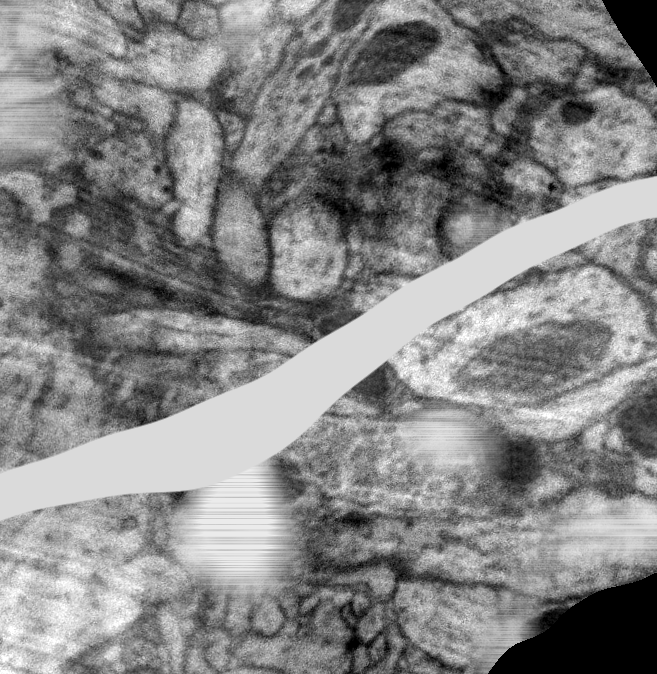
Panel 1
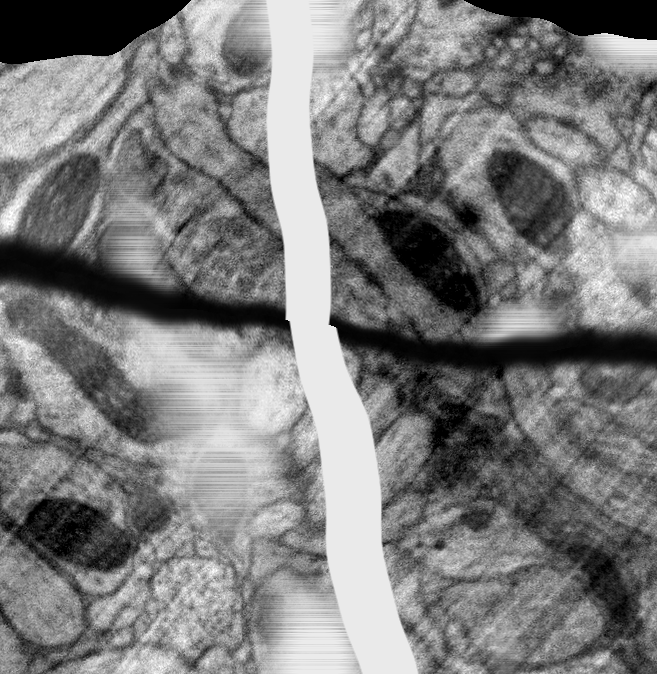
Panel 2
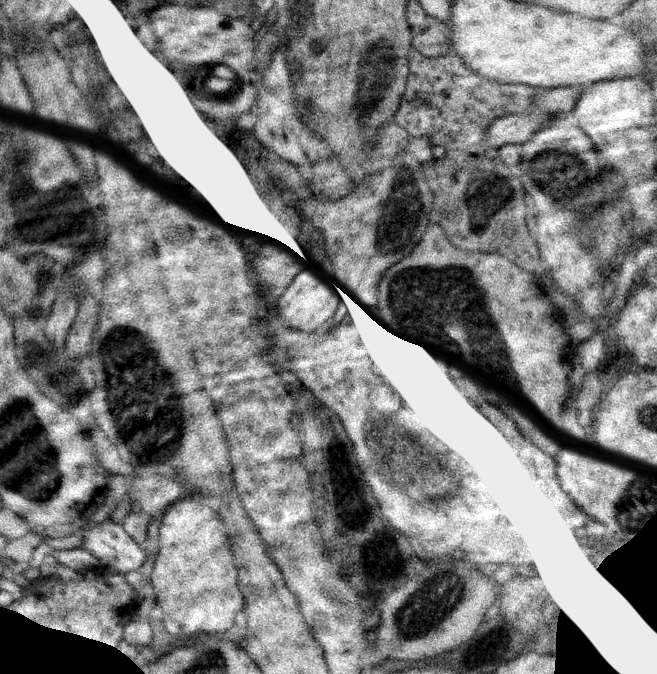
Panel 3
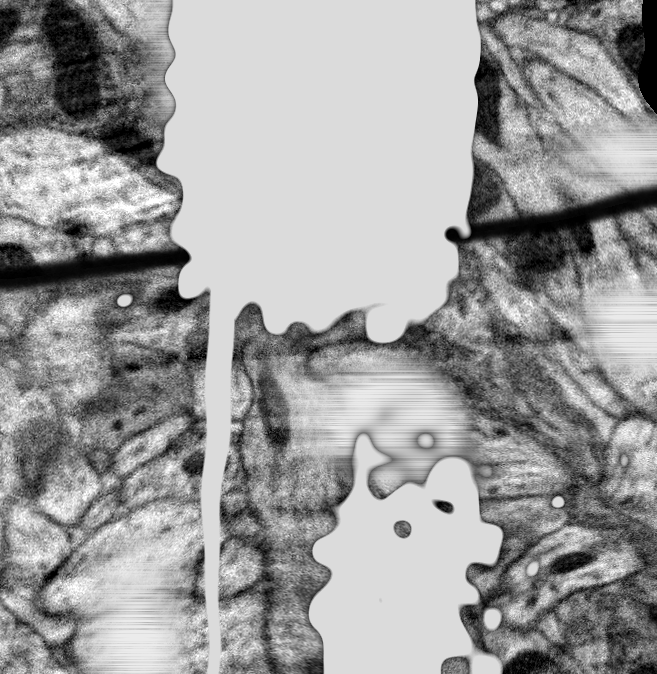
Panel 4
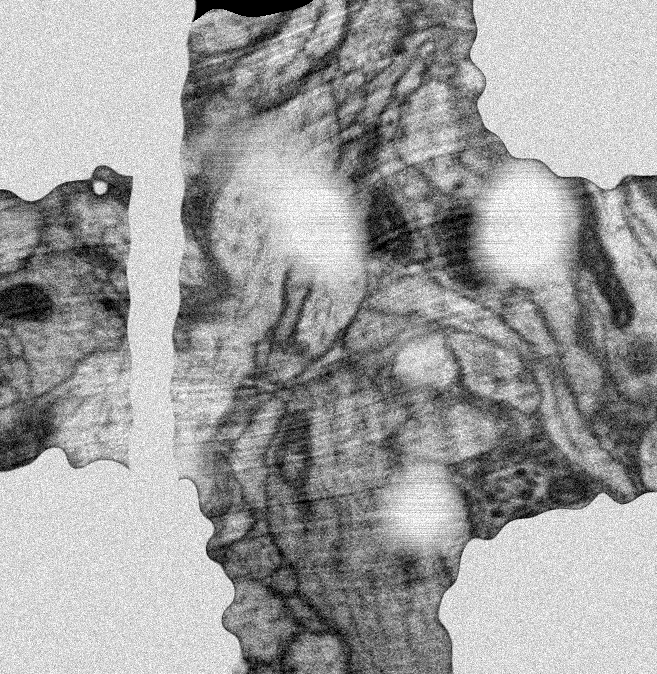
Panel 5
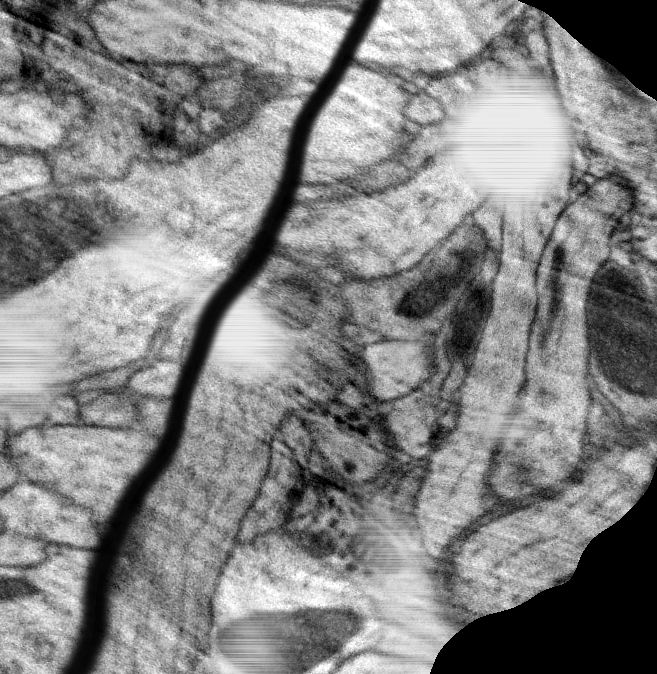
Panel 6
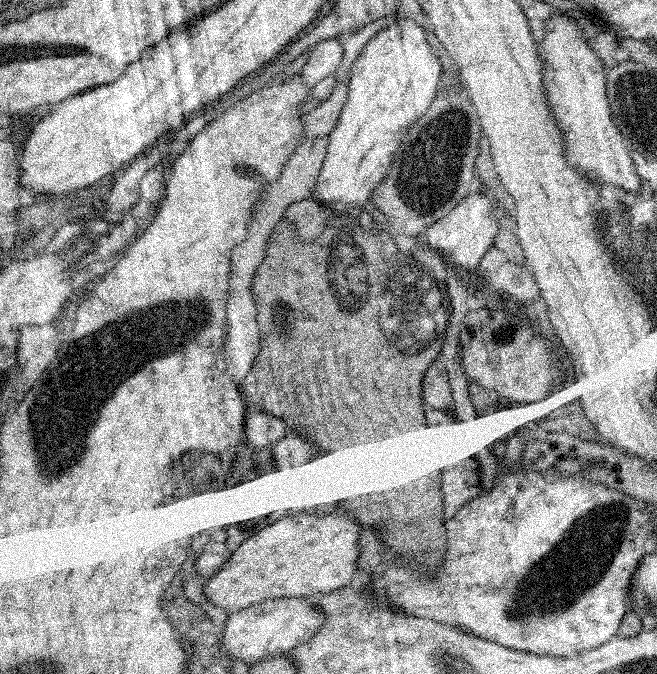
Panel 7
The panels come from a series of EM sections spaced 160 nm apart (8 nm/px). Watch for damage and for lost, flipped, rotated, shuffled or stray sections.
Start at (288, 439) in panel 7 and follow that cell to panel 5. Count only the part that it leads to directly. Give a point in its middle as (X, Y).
(257, 557)

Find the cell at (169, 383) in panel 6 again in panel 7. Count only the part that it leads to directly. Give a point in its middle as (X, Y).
(262, 429)

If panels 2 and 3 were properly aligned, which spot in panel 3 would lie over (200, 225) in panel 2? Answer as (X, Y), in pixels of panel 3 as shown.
(291, 510)

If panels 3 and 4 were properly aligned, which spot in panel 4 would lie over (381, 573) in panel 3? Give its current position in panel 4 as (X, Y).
(78, 99)

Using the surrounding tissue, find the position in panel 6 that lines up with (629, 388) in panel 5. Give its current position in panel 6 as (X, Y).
(488, 493)

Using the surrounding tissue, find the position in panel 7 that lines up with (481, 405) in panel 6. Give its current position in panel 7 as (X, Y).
(548, 233)

